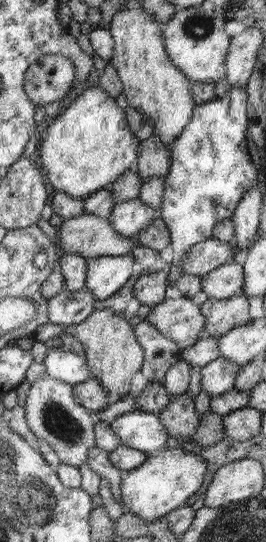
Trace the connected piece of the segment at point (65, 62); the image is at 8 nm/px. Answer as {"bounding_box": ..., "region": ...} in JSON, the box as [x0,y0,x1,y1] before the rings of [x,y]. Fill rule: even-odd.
{"bounding_box":[24,54,76,106],"region":[[[61,54],[44,55],[25,72],[24,92],[40,106],[62,101],[76,83],[75,64]]]}

